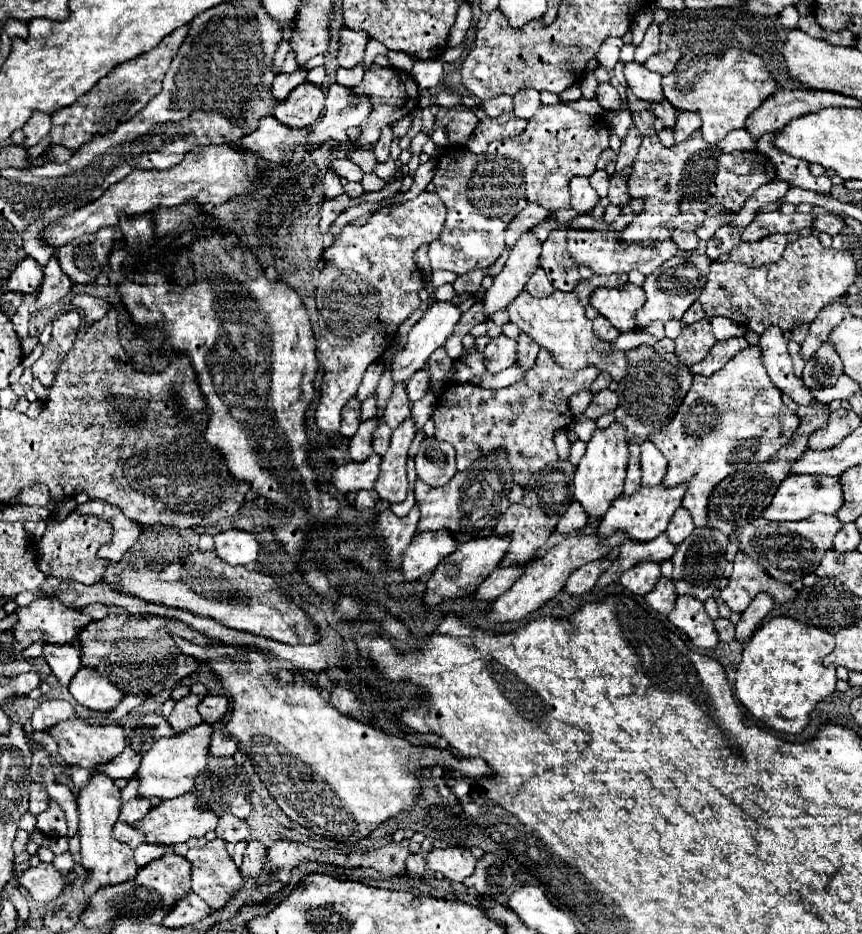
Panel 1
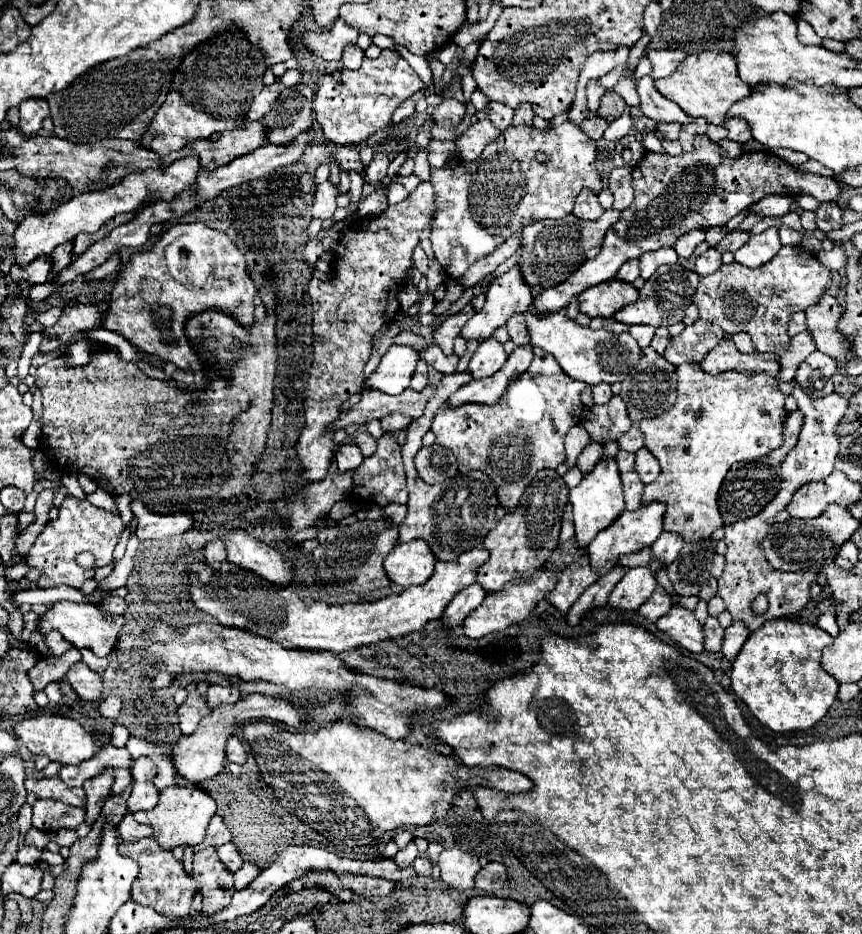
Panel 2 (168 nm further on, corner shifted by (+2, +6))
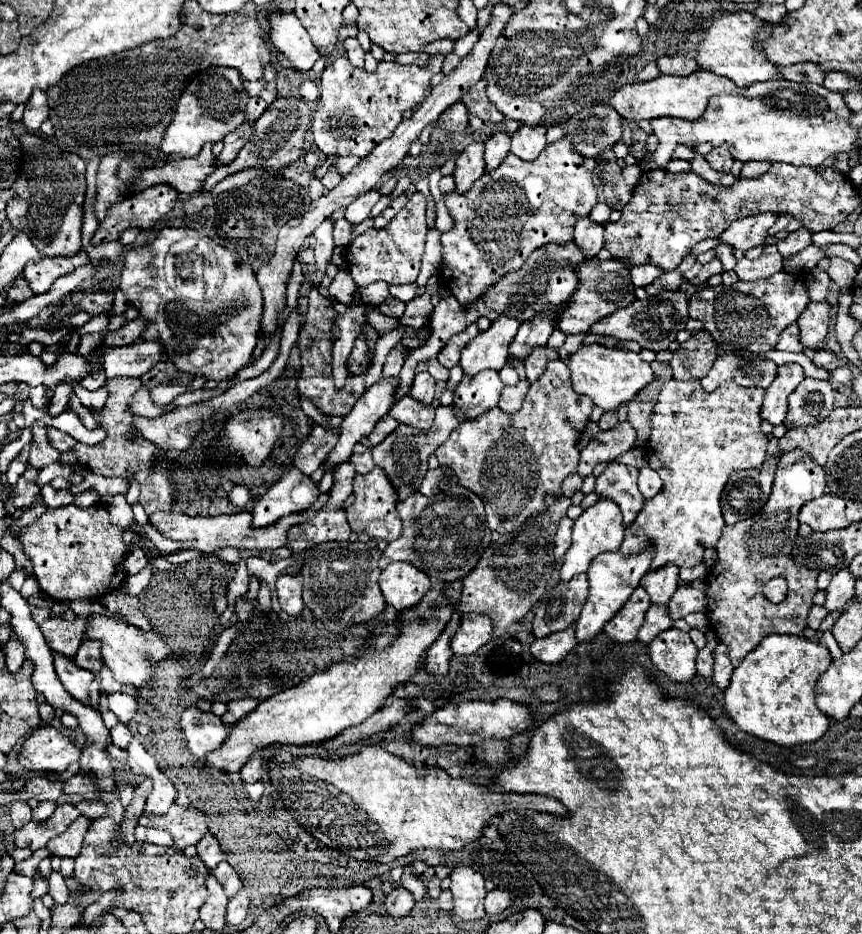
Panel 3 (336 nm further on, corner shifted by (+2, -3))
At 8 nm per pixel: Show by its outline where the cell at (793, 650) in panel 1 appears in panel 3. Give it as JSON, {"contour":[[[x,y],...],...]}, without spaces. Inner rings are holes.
{"contour":[[[767,635],[733,671],[725,691],[725,711],[729,719],[733,719],[741,731],[783,747],[819,741],[829,727],[829,717],[815,705],[815,685],[831,661],[825,645],[795,635]]]}

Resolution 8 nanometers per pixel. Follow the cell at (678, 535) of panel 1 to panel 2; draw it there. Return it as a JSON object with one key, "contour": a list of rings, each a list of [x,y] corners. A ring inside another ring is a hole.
{"contour":[[[663,530],[661,536],[653,542],[651,552],[653,552],[653,556],[655,556],[659,562],[671,564],[671,562],[677,558],[679,550],[683,548],[683,544],[685,544],[685,542],[683,542],[683,538],[679,538],[679,534],[671,534],[671,532]]]}

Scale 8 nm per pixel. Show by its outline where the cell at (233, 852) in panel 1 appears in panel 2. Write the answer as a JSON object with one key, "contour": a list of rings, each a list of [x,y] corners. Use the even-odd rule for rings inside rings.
{"contour":[[[233,842],[219,846],[219,848],[217,848],[217,854],[219,854],[219,860],[221,860],[221,862],[227,866],[227,870],[231,870],[231,872],[239,870],[241,864],[243,864],[243,858],[241,858],[239,850],[233,846]]]}

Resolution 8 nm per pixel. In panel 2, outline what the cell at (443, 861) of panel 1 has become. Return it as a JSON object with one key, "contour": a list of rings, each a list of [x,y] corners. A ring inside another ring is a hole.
{"contour":[[[457,848],[443,850],[437,866],[441,868],[441,880],[455,890],[473,888],[473,878],[481,868],[477,856],[469,852],[461,852]]]}

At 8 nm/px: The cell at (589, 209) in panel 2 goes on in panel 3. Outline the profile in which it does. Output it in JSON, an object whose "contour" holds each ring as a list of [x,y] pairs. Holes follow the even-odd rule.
{"contour":[[[589,217],[579,219],[575,225],[575,237],[573,241],[577,243],[577,247],[583,251],[583,255],[589,257],[597,257],[597,253],[603,249],[605,245],[605,237],[603,237],[603,227],[599,227],[597,223],[593,223]]]}

